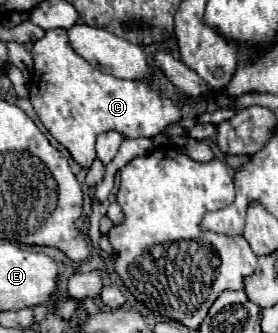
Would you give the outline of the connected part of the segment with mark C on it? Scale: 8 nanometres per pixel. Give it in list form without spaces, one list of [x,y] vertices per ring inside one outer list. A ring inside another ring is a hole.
[[[62,28],[48,30],[44,34],[44,38],[34,42],[32,58],[34,58],[34,72],[30,76],[30,102],[32,102],[38,118],[40,118],[40,110],[42,110],[42,118],[40,118],[42,124],[70,152],[74,162],[80,164],[82,168],[90,168],[90,164],[96,160],[94,142],[100,132],[116,130],[124,138],[152,138],[182,118],[180,106],[176,102],[172,102],[170,98],[166,98],[162,92],[152,90],[148,82],[120,80],[120,78],[114,78],[114,76],[102,72],[100,68],[94,68],[88,60],[84,60],[70,48],[68,34]]]

